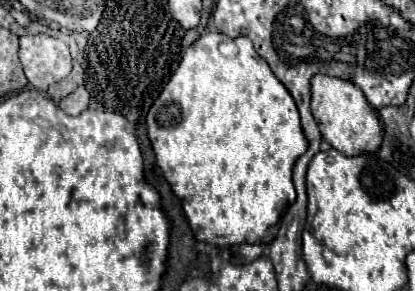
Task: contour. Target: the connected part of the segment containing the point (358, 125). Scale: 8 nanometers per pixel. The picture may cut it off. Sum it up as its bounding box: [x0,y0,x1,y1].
[310,74,382,156]

